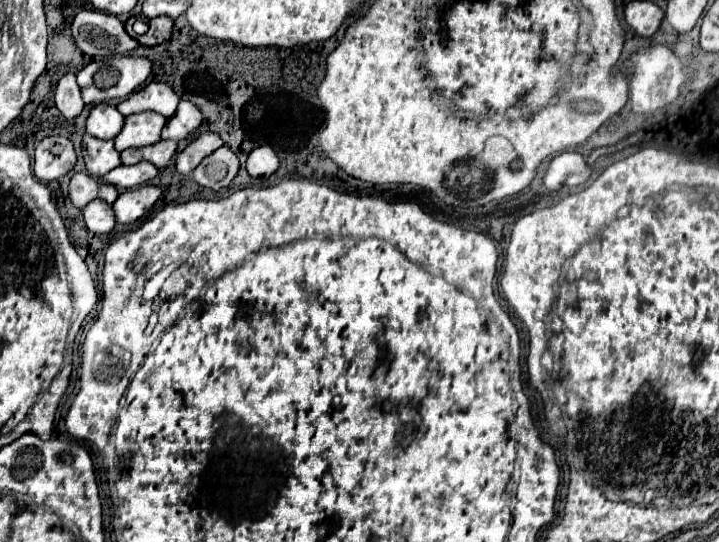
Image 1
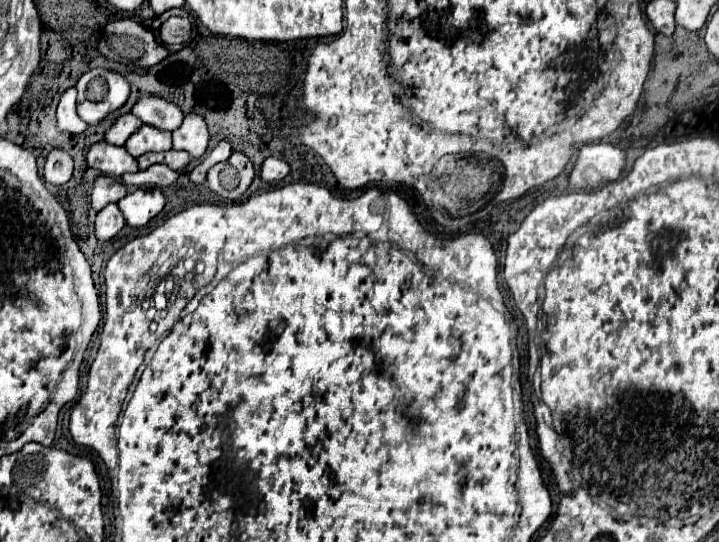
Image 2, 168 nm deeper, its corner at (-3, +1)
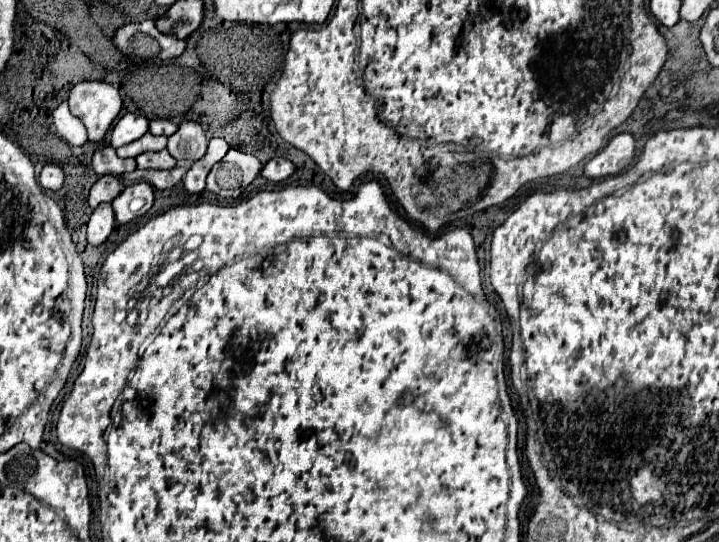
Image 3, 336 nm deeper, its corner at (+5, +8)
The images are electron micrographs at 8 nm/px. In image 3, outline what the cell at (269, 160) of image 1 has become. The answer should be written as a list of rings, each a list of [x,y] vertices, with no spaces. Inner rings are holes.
[[[275,157],[275,159],[269,159],[263,169],[261,169],[261,175],[269,181],[283,181],[287,179],[291,173],[295,171],[295,165],[283,157]]]

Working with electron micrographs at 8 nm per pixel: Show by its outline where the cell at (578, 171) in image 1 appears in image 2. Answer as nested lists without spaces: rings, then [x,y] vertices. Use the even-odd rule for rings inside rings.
[[[607,142],[587,144],[581,148],[577,164],[569,174],[569,182],[583,190],[595,190],[607,182],[619,180],[625,162],[627,156],[619,146]]]

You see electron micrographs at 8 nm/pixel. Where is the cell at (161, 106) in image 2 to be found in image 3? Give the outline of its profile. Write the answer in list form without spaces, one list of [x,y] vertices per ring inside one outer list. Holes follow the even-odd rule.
[[[151,119],[149,121],[149,131],[153,135],[171,137],[177,131],[177,121],[175,119]]]

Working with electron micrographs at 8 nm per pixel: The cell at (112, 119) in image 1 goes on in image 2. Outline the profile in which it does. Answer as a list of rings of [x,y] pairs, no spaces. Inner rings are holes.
[[[131,112],[123,114],[117,118],[117,122],[107,130],[105,134],[105,142],[115,144],[115,146],[123,146],[127,142],[127,138],[131,134],[135,134],[135,130],[139,130],[143,122],[139,122],[139,118],[135,118]]]

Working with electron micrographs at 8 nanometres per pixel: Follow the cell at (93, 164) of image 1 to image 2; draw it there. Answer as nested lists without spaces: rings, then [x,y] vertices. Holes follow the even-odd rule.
[[[107,142],[93,144],[87,154],[87,164],[107,176],[121,178],[127,172],[137,172],[137,160],[127,154],[123,146],[111,146]]]

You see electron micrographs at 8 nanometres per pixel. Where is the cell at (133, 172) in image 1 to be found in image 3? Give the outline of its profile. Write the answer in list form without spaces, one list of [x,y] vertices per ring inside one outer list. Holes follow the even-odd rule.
[[[177,165],[173,169],[135,169],[133,173],[125,173],[121,179],[125,183],[137,183],[137,181],[147,181],[157,189],[167,189],[173,187],[175,183],[181,181],[181,177],[187,173],[187,165]]]

